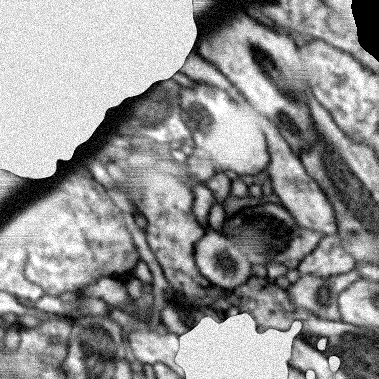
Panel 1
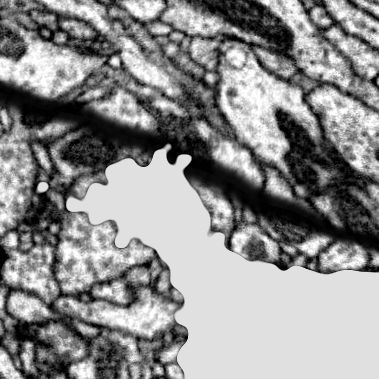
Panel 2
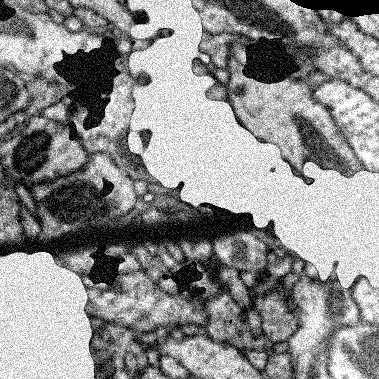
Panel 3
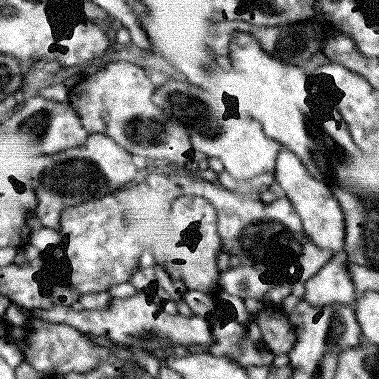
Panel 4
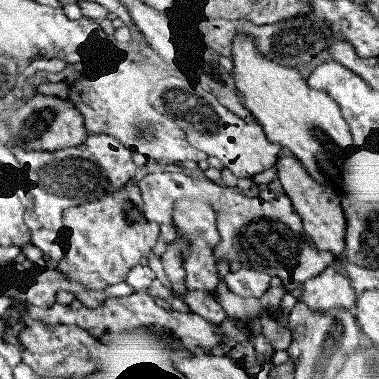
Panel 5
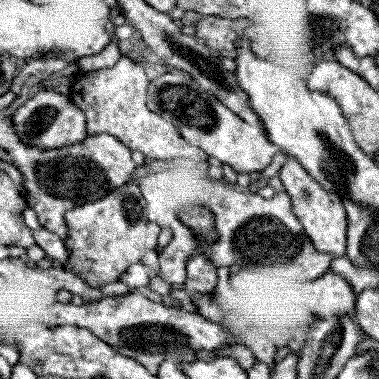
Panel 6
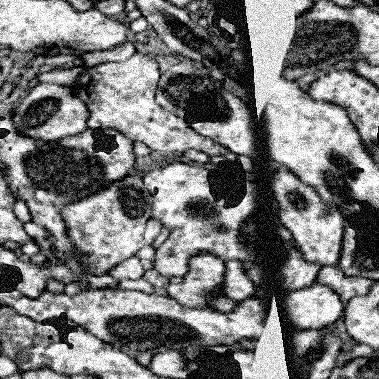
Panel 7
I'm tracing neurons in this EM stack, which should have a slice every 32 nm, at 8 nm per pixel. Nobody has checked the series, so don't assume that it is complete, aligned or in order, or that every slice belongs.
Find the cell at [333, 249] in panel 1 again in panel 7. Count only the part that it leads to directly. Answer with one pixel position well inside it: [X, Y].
[316, 308]

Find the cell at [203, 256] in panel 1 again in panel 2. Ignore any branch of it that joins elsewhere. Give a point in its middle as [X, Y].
[251, 245]

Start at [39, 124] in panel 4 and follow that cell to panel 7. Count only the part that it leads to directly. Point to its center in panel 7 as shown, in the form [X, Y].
[50, 113]

